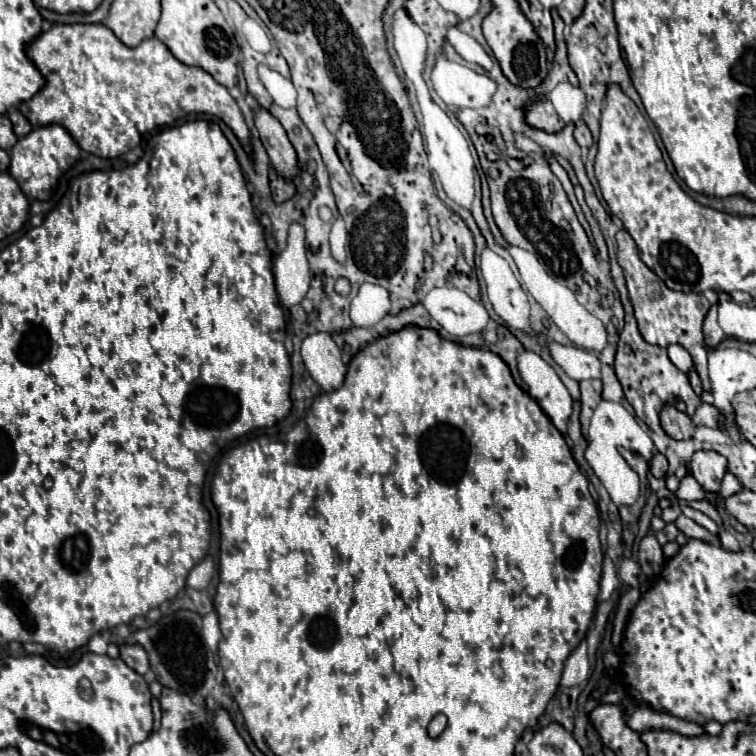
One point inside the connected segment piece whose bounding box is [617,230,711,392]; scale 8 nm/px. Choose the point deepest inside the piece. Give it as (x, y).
(665, 317)

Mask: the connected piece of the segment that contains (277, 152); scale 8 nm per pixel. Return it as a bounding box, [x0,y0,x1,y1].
[253,108,299,178]

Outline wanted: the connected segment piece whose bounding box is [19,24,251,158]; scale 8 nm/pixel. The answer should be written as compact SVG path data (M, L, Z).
M53 24L49 30L35 36L25 46L25 52L35 68L43 74L45 86L31 100L21 102L19 110L23 116L27 116L33 128L61 124L85 152L97 152L99 156L115 158L127 152L129 146L137 146L143 134L159 126L171 126L177 118L189 112L207 112L219 116L227 126L231 126L245 150L249 150L251 130L227 88L215 82L205 70L181 64L157 38L147 38L139 46L129 48L103 24Z

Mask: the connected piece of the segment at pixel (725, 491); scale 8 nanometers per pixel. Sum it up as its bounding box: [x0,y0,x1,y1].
[719,472,743,498]

